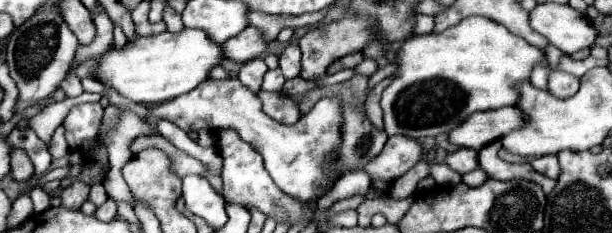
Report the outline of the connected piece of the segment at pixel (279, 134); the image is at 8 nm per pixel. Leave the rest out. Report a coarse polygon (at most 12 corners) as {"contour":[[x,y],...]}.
{"contour":[[205,80],[151,108],[183,130],[235,128],[275,184],[303,200],[331,186],[341,100],[285,126],[239,80]]}

